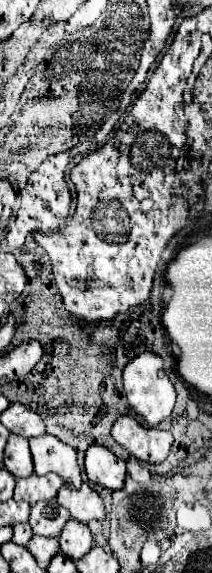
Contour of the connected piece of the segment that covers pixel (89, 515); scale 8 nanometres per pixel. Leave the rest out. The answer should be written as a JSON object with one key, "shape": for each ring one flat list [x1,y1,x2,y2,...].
{"shape":[[65,482,57,492,57,502,65,506,71,512,71,518,79,520,81,524,105,518,103,500,89,482,83,482,81,488,75,488]]}

